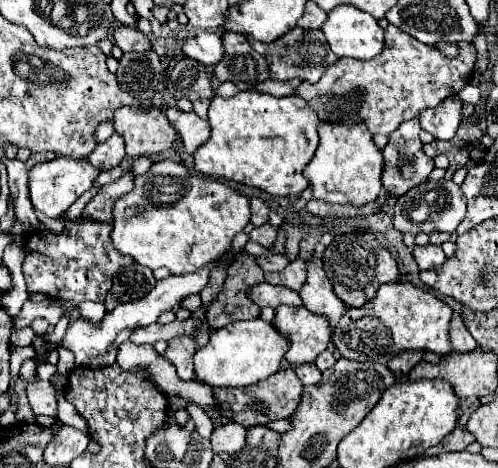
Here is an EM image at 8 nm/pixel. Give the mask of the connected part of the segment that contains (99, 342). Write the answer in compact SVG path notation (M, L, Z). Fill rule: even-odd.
M223 254L223 256L215 258L215 262L203 266L199 272L171 274L165 280L159 280L155 284L155 288L143 300L135 300L131 304L119 304L119 308L115 308L113 312L105 314L105 318L101 322L97 322L97 324L91 324L85 318L79 318L79 320L71 322L69 328L67 328L67 334L63 338L63 346L69 348L75 354L75 360L77 360L79 366L101 368L101 366L113 364L115 362L115 354L117 354L117 346L121 342L125 342L137 326L147 326L147 324L157 322L161 312L173 310L189 294L199 294L207 286L209 278L211 278L211 272L215 268L221 268L221 266L229 264L229 260L231 260L231 254Z

